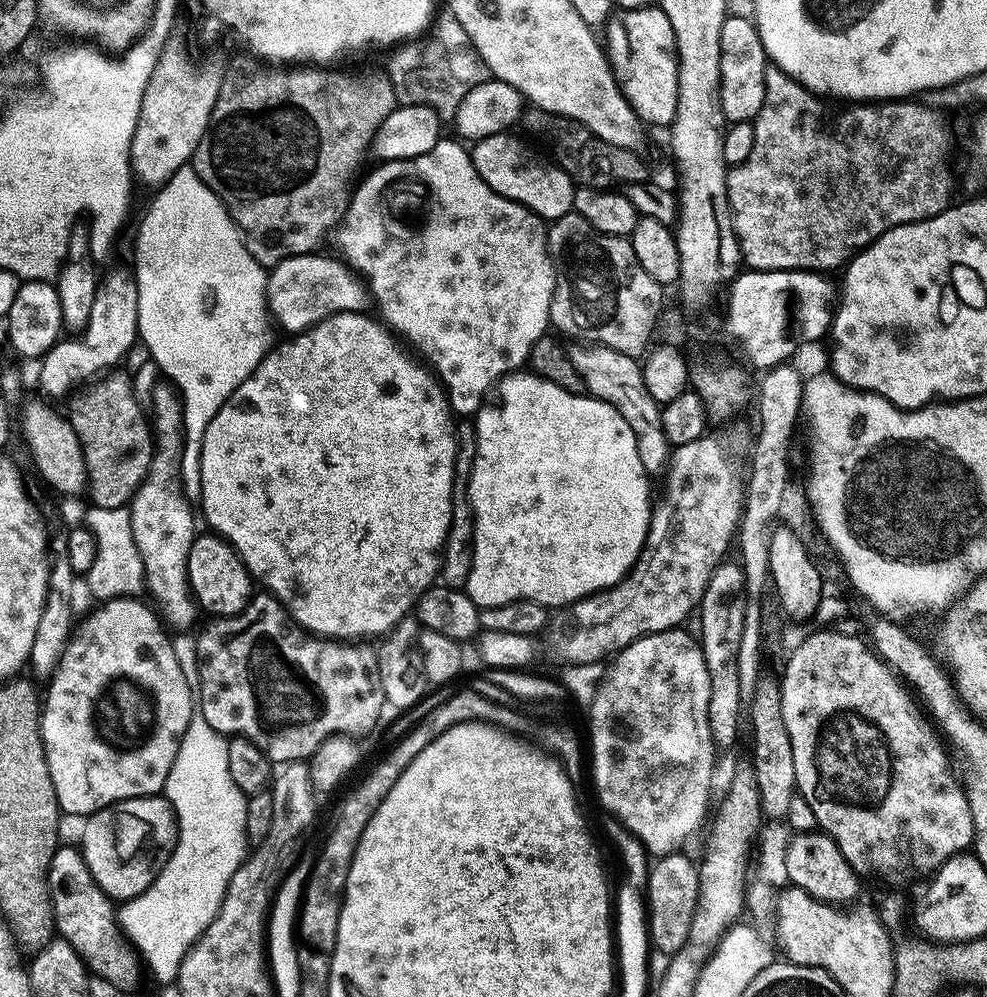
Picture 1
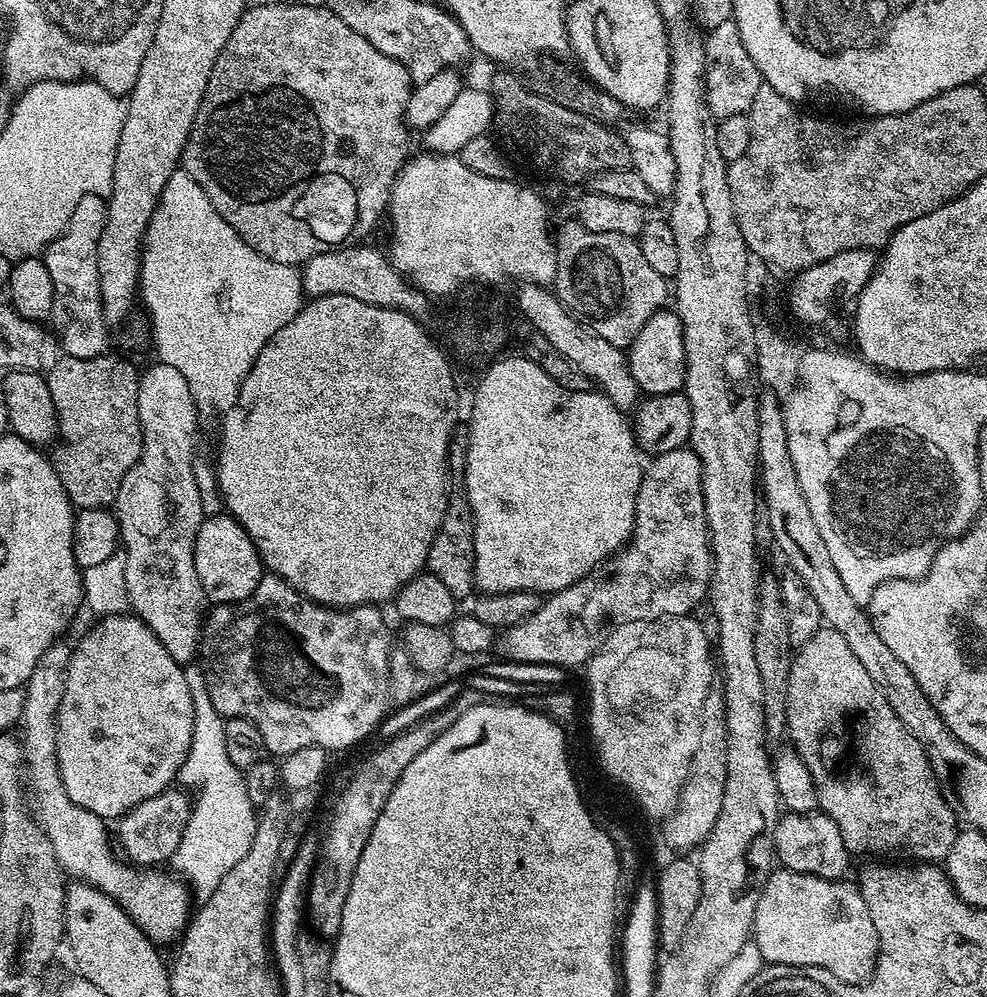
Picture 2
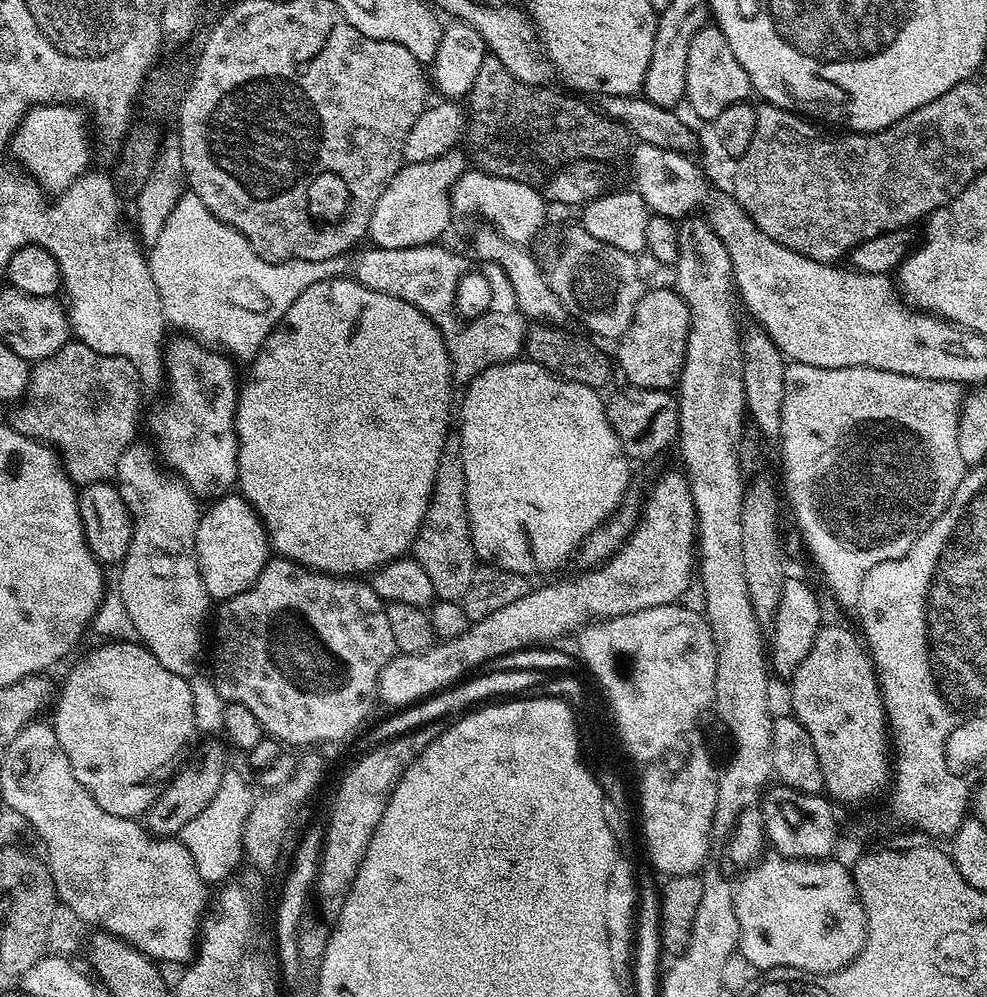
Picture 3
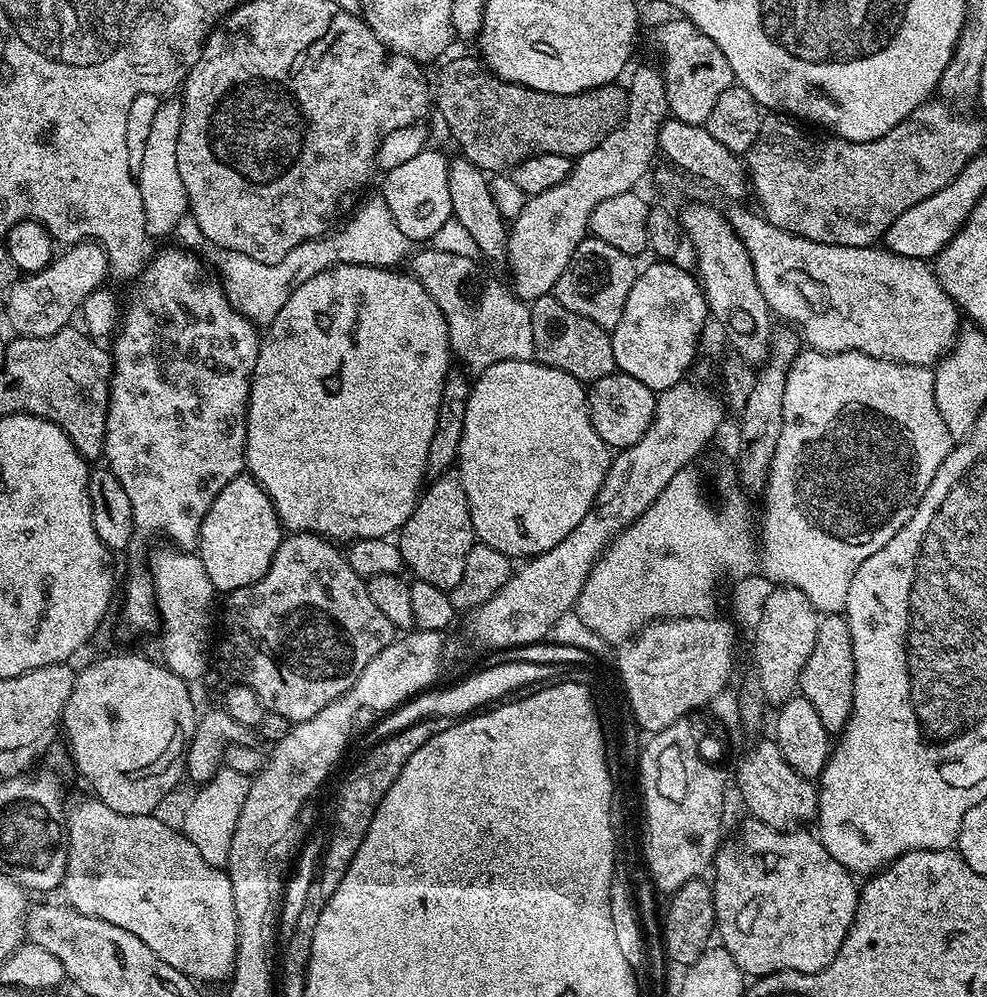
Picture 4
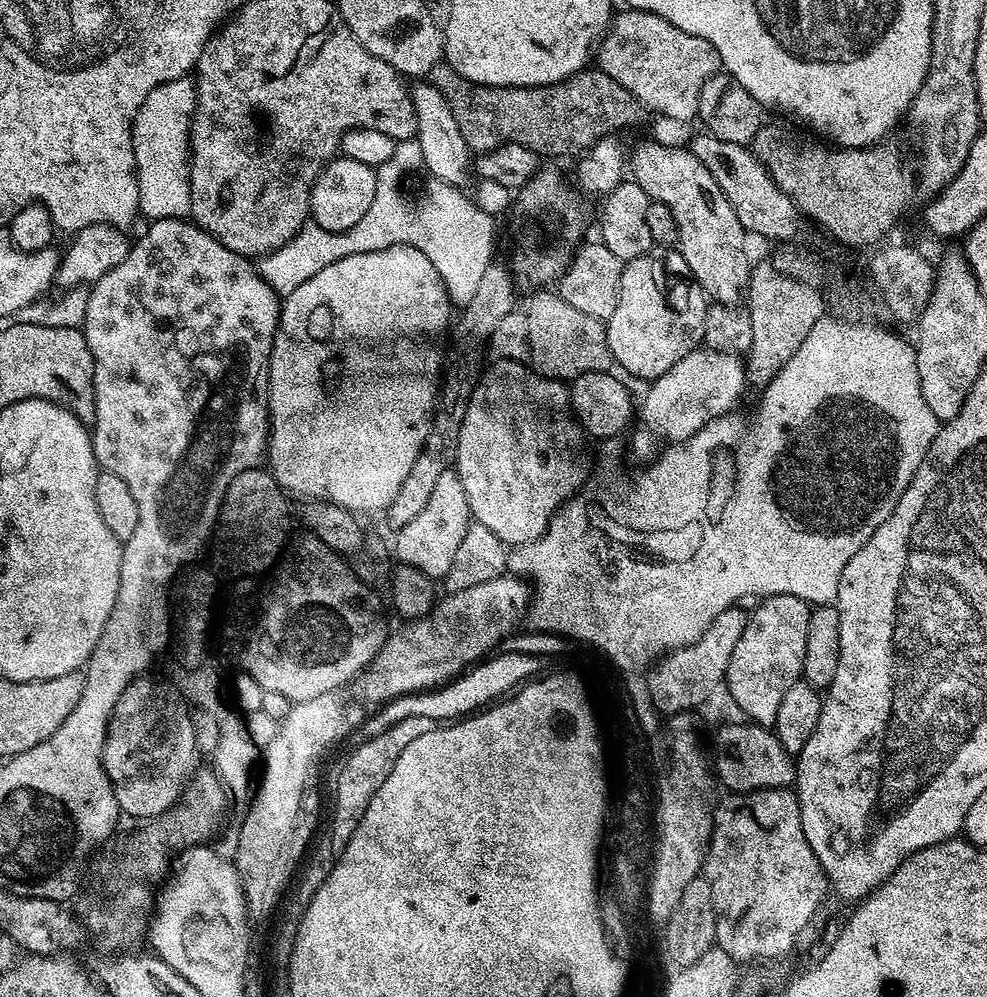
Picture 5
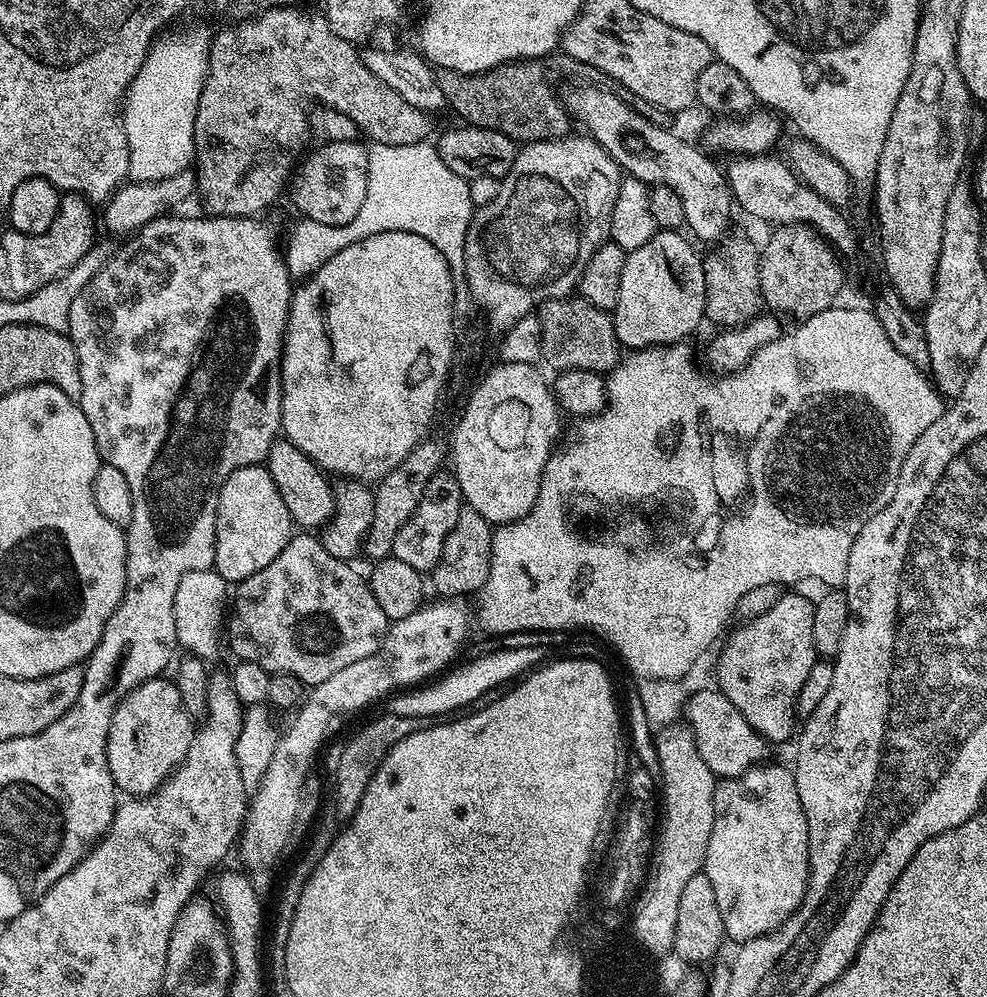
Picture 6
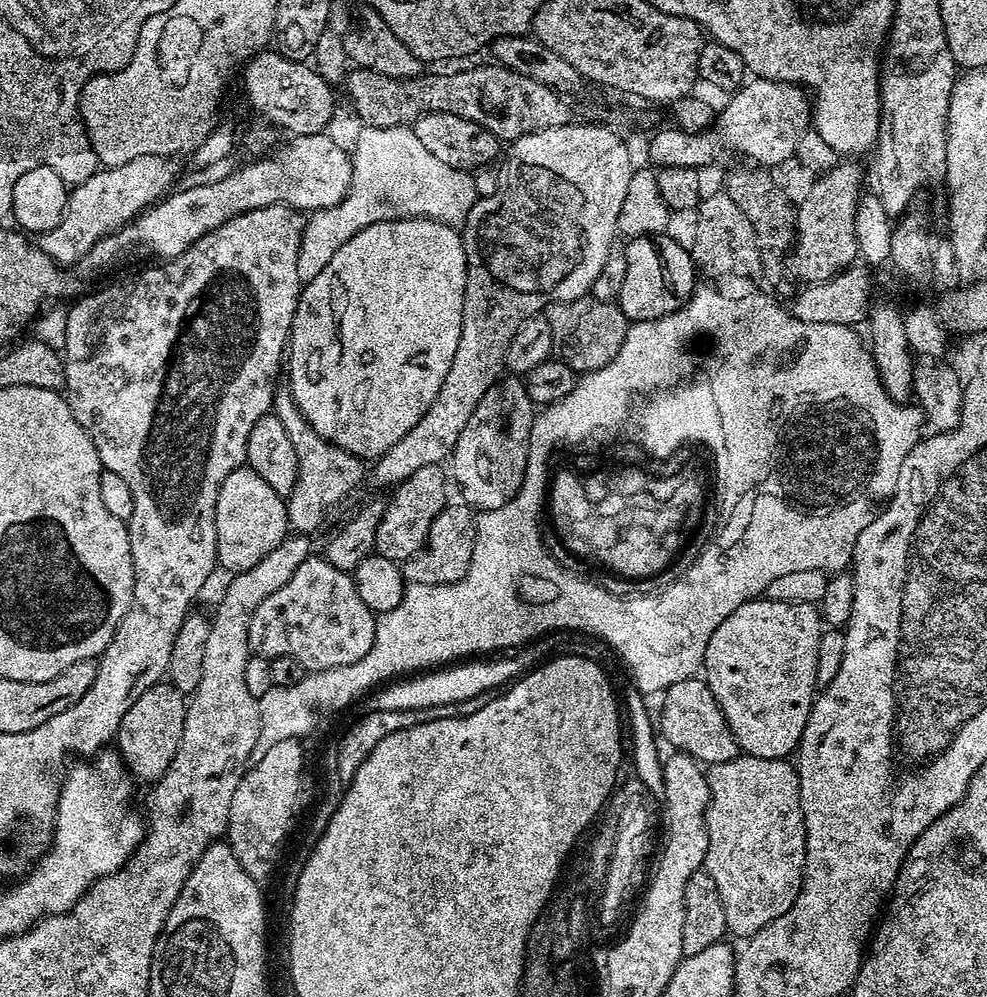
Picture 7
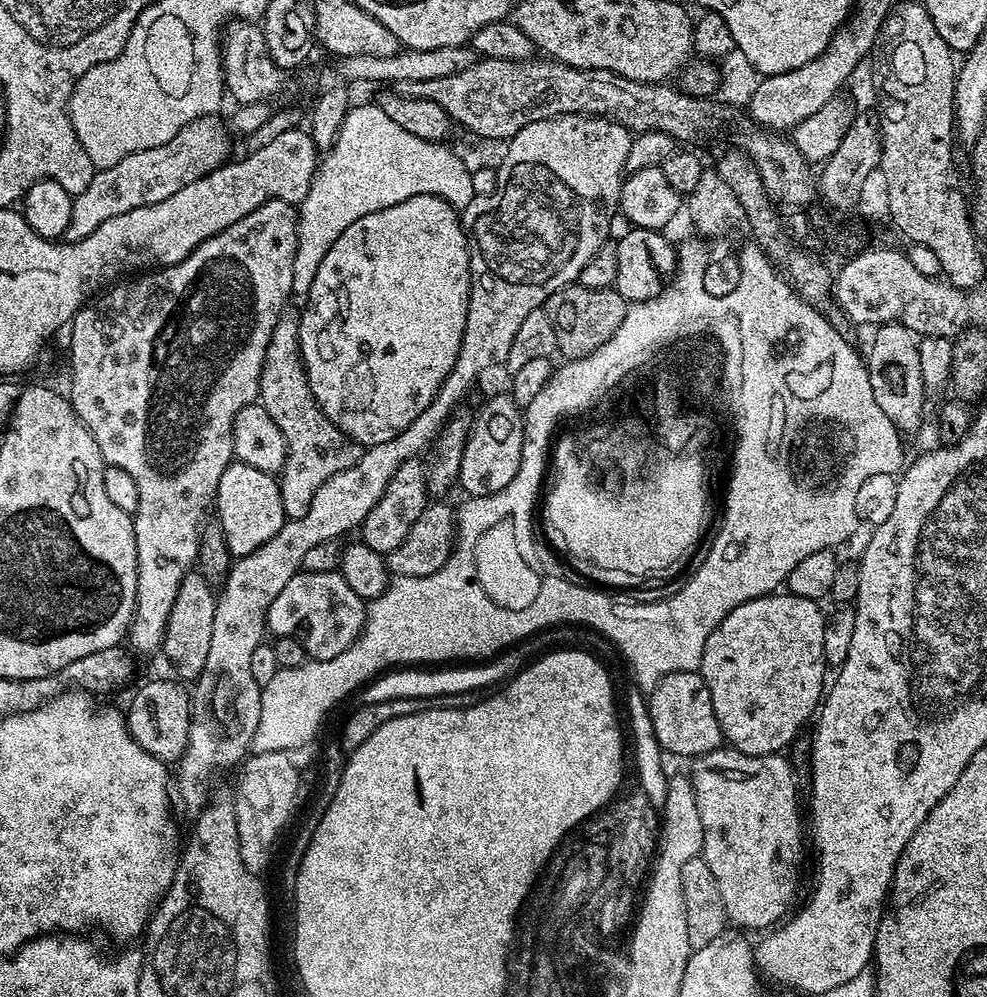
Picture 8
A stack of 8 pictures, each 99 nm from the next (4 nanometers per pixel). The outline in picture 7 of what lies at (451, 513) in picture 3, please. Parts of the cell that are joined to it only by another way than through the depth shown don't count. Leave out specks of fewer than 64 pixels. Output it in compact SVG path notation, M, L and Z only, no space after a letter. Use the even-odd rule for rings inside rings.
M439 464L422 466L422 470L414 470L414 474L410 474L410 478L406 478L401 484L395 485L391 489L392 497L387 497L384 513L382 514L382 522L378 522L378 534L376 535L376 546L374 549L375 555L403 562L409 560L426 542L434 518L438 518L438 514L449 503L448 484L444 481L443 471L445 472L445 469Z

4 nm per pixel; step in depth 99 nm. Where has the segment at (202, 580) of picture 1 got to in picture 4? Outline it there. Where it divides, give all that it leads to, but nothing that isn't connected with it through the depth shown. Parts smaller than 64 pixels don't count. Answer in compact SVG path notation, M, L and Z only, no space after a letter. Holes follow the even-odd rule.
M251 474L234 477L230 482L226 482L226 486L222 486L222 490L218 490L218 498L214 498L200 527L198 555L206 570L206 578L210 578L210 582L220 594L227 594L258 582L266 574L281 539L282 525L266 490Z

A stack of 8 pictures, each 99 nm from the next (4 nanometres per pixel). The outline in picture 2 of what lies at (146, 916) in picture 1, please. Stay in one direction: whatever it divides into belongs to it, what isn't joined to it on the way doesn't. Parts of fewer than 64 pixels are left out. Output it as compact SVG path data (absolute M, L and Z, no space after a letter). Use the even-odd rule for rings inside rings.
M196 662L189 663L184 668L184 677L194 702L194 734L190 738L190 750L186 754L186 762L180 767L178 780L185 789L197 788L197 792L196 796L194 792L192 800L190 822L186 822L182 842L178 842L180 854L173 856L170 864L177 868L175 871L197 897L207 898L214 894L218 882L226 878L226 873L246 855L246 850L250 850L258 812L246 792L244 772L236 768L226 754L225 717L220 716L218 710L214 710L214 702L210 702L210 690L206 690L203 667ZM190 844L224 844L224 857L203 864L192 856L184 856Z

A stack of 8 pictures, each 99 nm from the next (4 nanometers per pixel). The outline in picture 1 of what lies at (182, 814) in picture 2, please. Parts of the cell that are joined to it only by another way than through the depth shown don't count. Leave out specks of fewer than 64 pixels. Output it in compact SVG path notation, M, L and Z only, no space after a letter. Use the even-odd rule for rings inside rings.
M160 794L139 796L111 804L92 813L83 821L83 824L84 833L80 836L78 847L84 853L84 861L94 882L98 882L100 889L113 902L133 900L138 894L142 894L149 888L156 875L166 866L166 862L173 859L172 851L180 833L176 825L176 811L172 808L172 803Z

